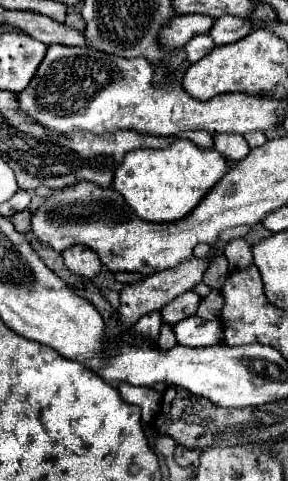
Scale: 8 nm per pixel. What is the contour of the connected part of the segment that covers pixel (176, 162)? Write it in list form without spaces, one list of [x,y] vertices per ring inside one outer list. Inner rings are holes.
[[[175,139],[163,149],[137,149],[127,153],[121,167],[115,171],[113,187],[129,201],[141,219],[171,223],[189,215],[229,169],[229,159],[215,147],[199,149],[193,141]]]

